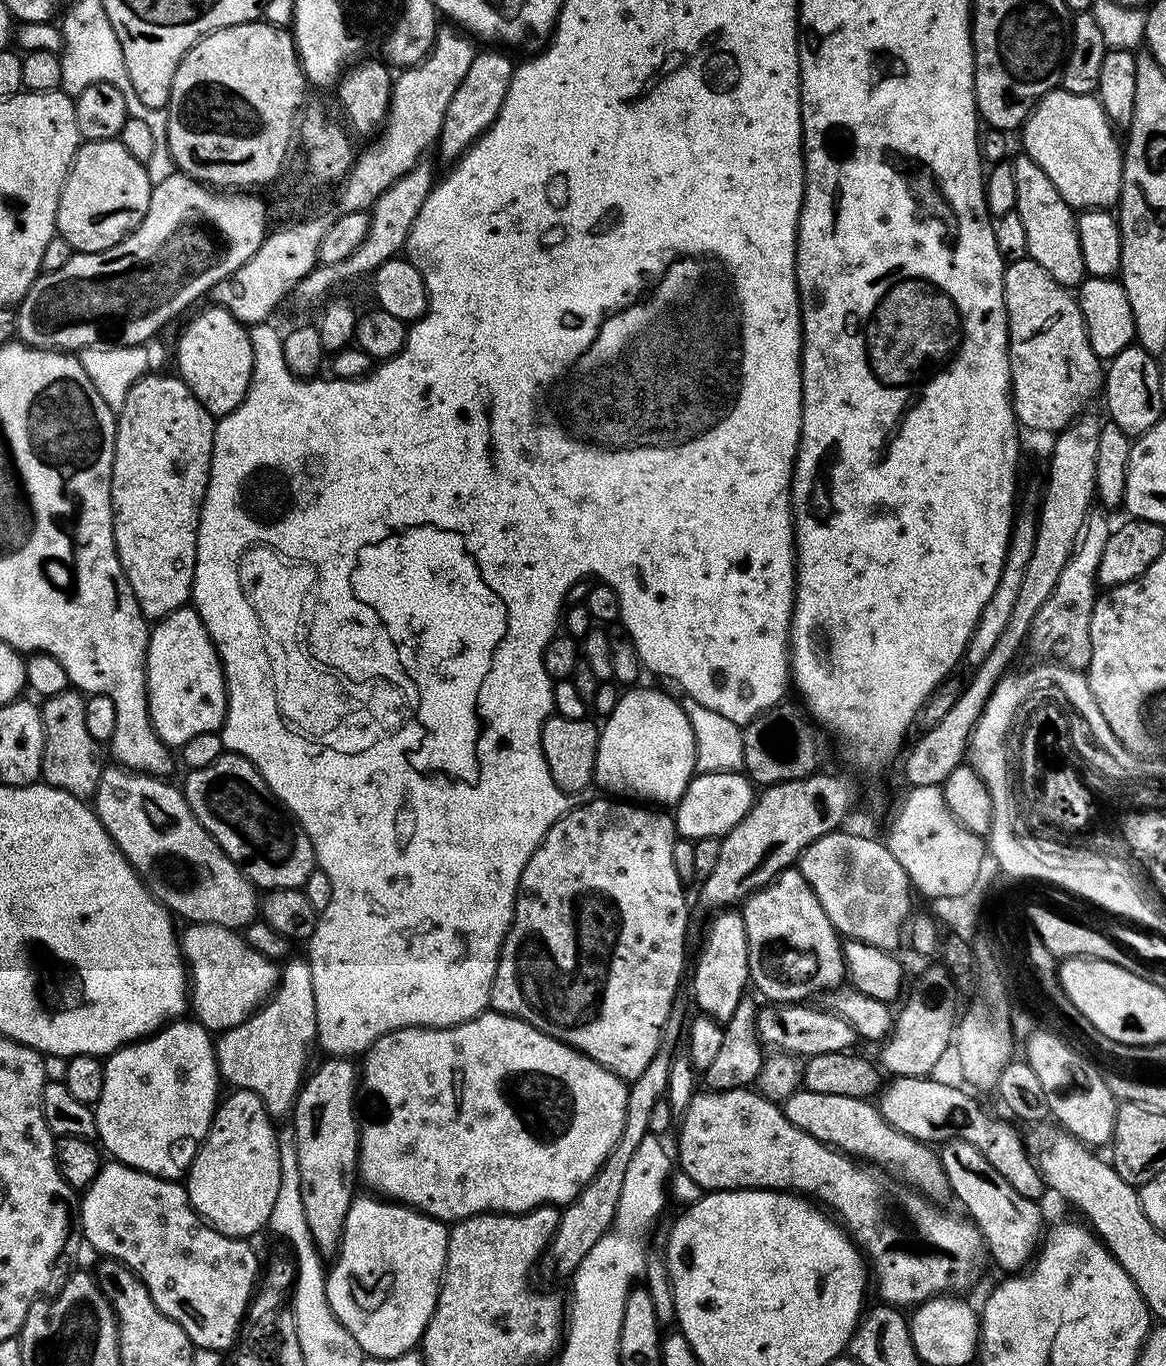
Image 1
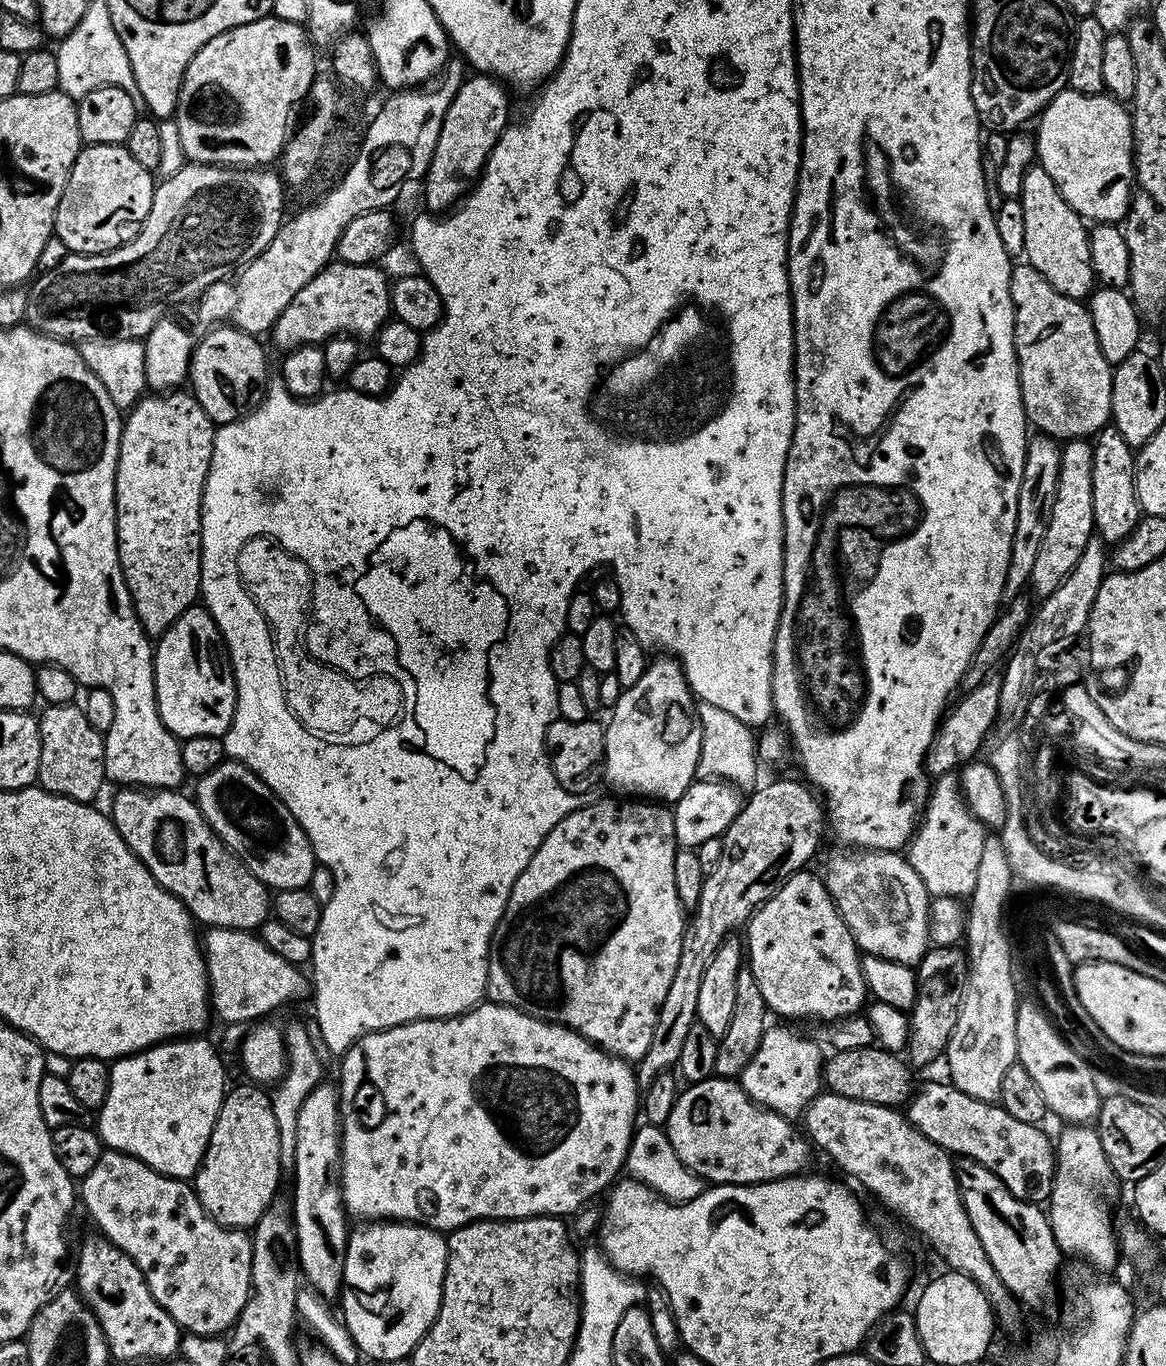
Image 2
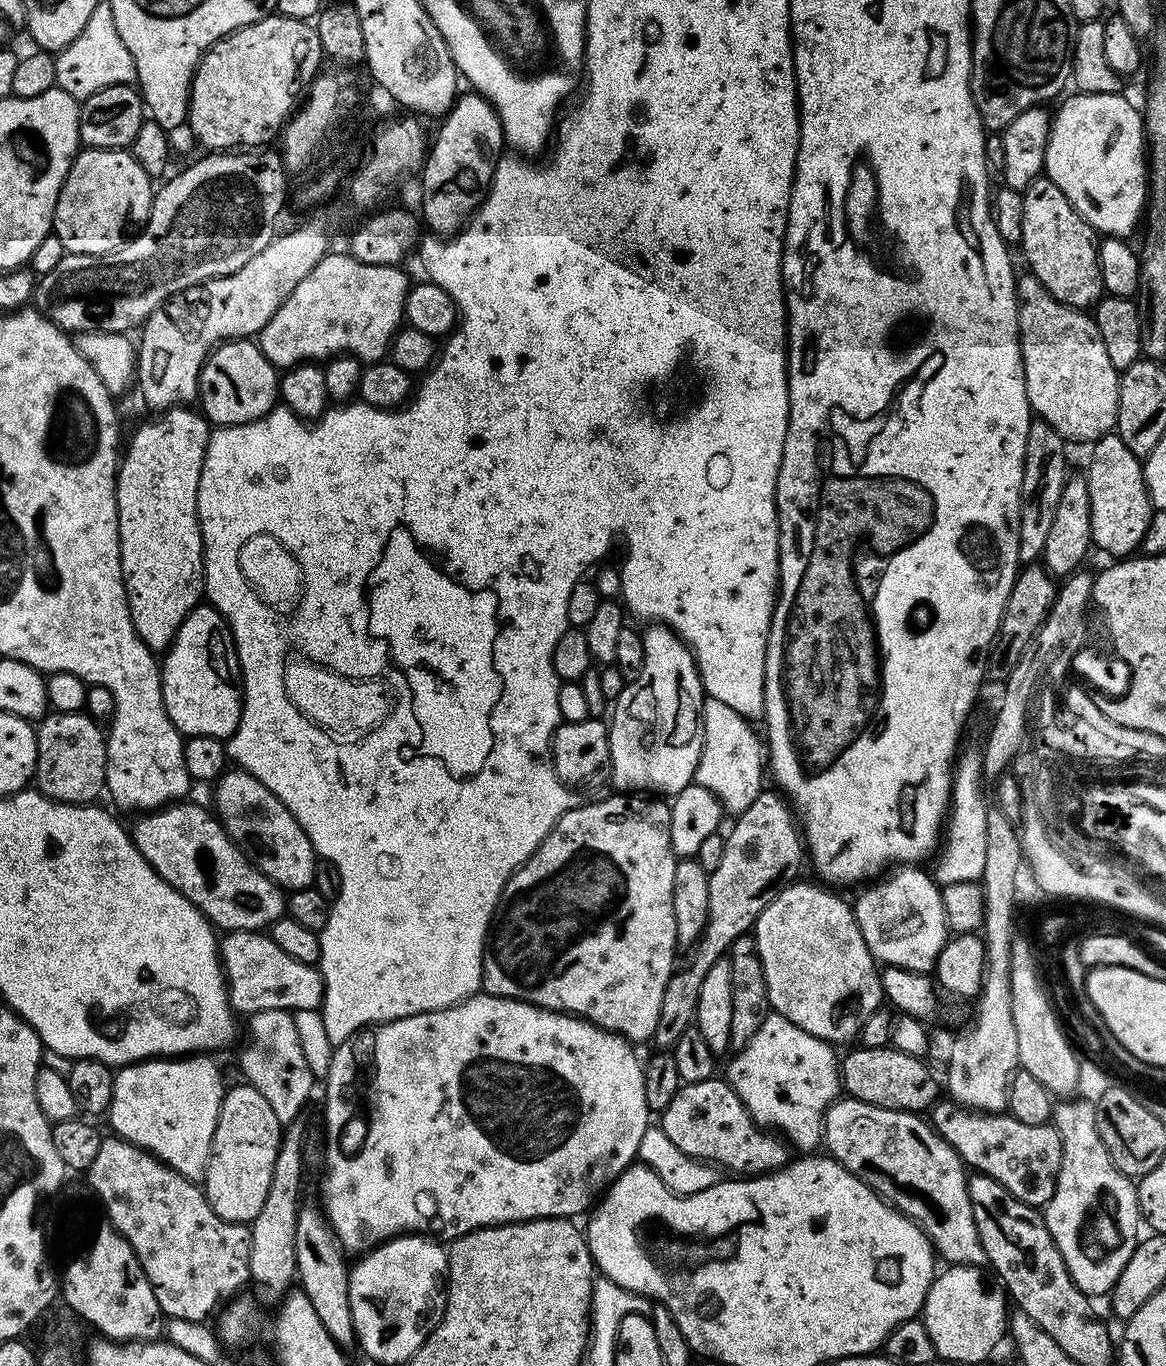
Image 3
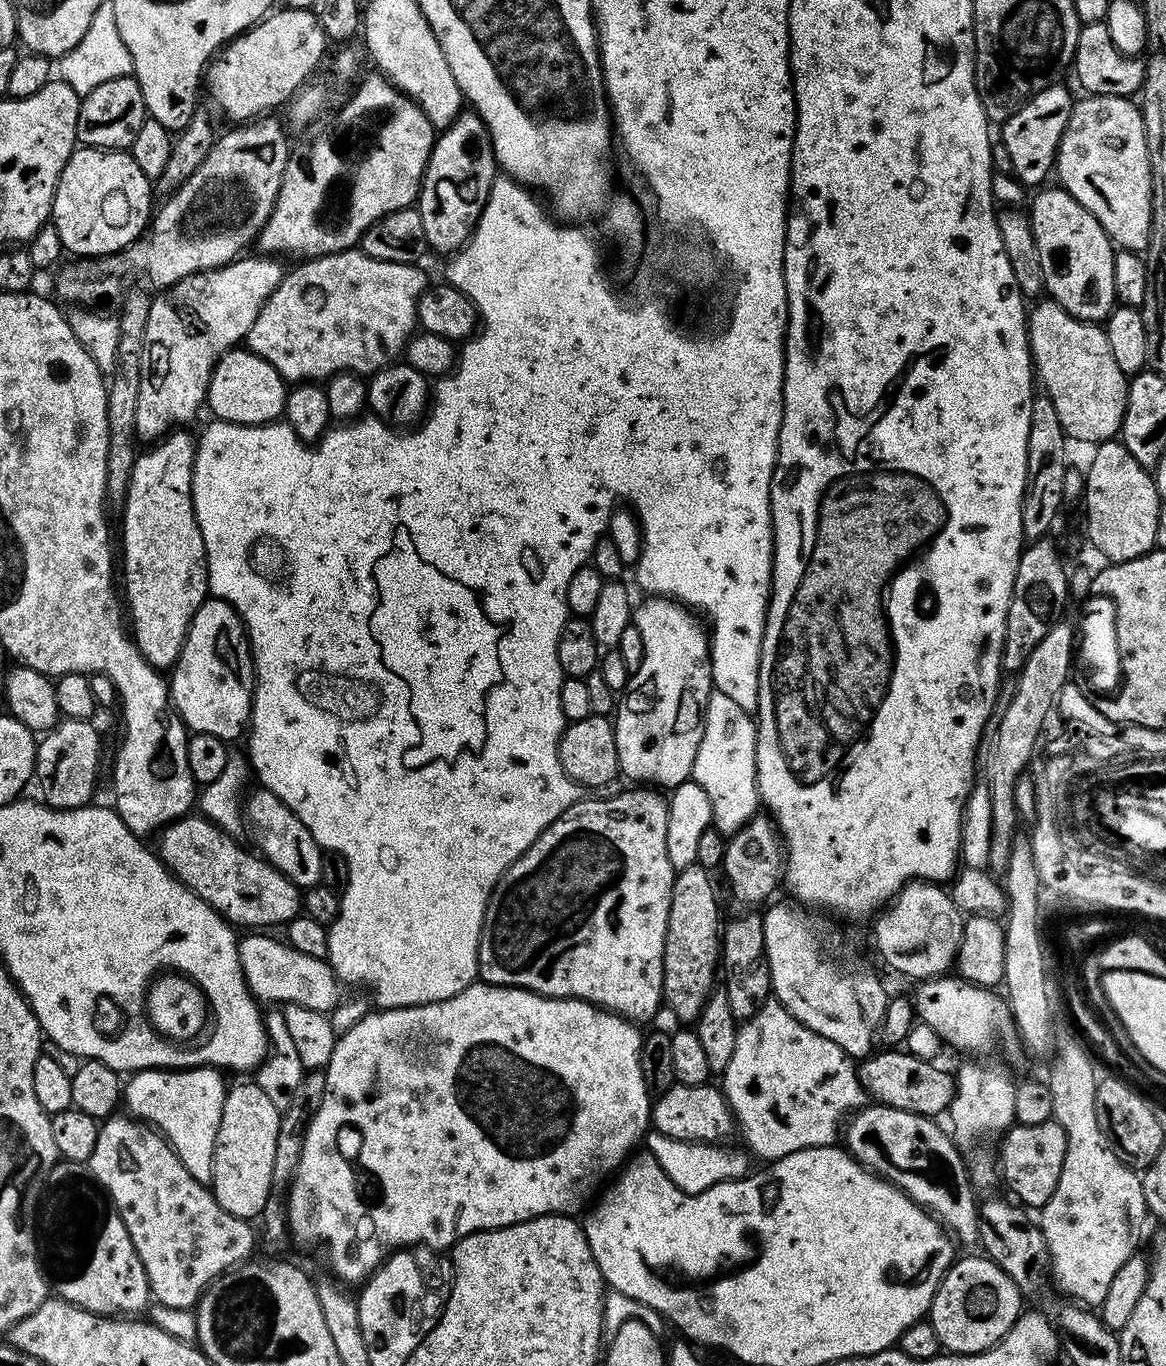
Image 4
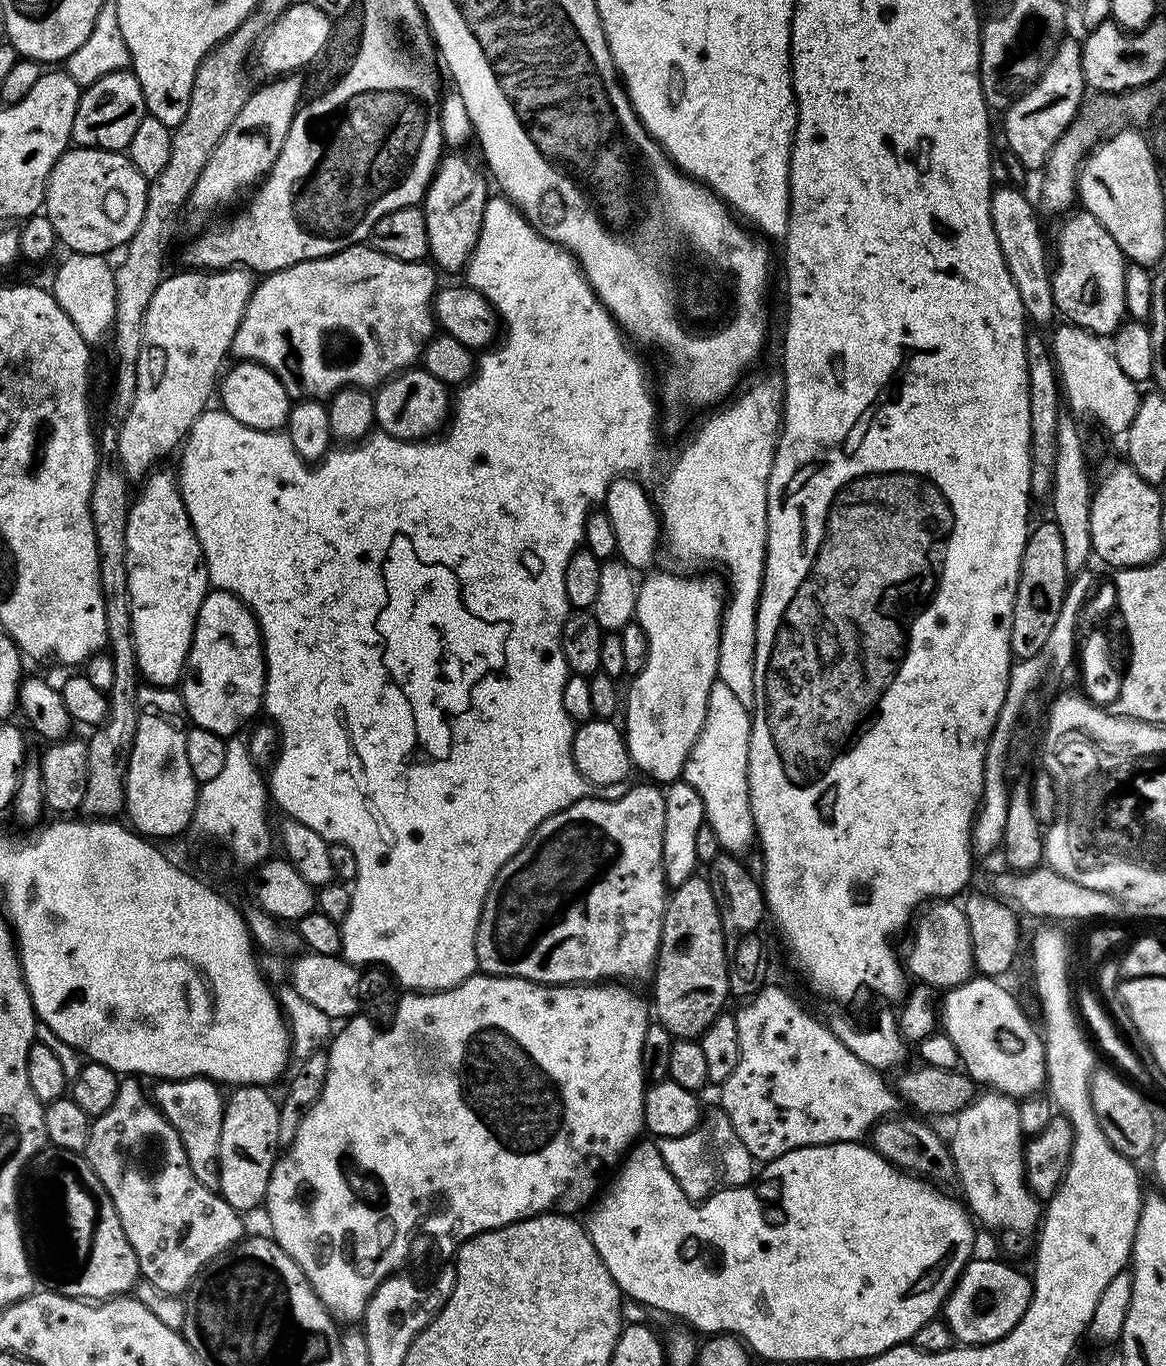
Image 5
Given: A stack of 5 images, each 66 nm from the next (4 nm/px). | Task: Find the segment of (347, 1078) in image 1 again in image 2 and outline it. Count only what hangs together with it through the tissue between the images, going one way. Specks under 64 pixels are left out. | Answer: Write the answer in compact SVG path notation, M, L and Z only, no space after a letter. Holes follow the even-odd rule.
M321 1082L310 1094L306 1094L306 1102L302 1102L302 1110L298 1110L298 1130L296 1131L296 1149L294 1150L294 1166L290 1170L292 1176L292 1196L290 1195L292 1223L295 1225L294 1253L300 1259L300 1268L308 1279L307 1287L323 1296L325 1300L332 1302L340 1295L340 1289L344 1287L344 1263L346 1262L346 1250L348 1249L348 1237L350 1235L350 1217L344 1210L344 1195L340 1189L340 1094L335 1083Z

